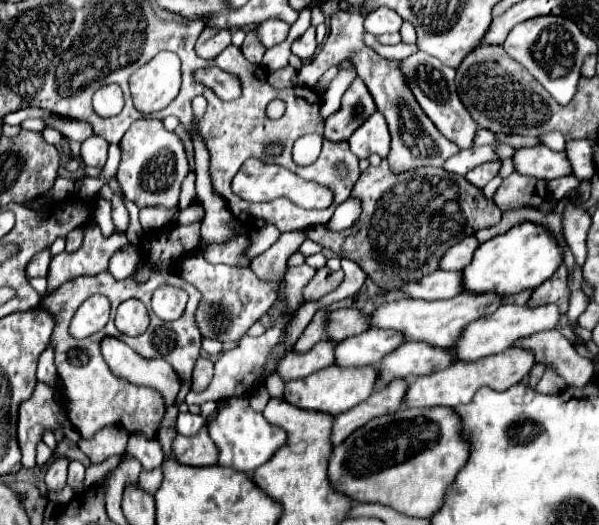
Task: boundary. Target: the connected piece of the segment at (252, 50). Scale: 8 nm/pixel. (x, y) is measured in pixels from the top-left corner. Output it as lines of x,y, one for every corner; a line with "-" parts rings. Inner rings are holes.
255,29
247,33
247,37
245,37
243,45
241,45
241,51
243,51
243,55
245,55
247,61
251,61
251,63
255,63
255,65
261,63
263,53
265,53
265,45
259,41

